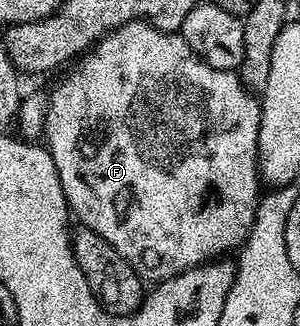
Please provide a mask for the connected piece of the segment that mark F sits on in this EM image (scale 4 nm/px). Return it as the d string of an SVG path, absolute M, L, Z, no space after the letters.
M143 19L128 21L114 32L108 33L68 71L69 73L53 87L52 93L47 94L48 110L42 137L46 142L48 154L54 159L64 197L75 220L77 217L83 228L102 235L102 239L106 239L106 243L110 243L110 247L114 247L114 251L118 251L122 259L131 263L137 275L148 283L165 281L187 269L223 258L231 249L232 252L239 250L248 238L248 232L256 218L256 207L262 196L260 160L256 158L260 102L245 89L239 76L233 70L215 69L200 60L199 55L179 32L167 33L155 29L151 21Z

